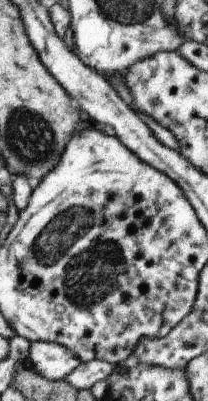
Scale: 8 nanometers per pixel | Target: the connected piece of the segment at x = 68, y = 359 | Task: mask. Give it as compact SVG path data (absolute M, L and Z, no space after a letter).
M50 341L31 342L26 365L42 377L54 381L65 380L72 370L80 365L80 359L62 345Z

